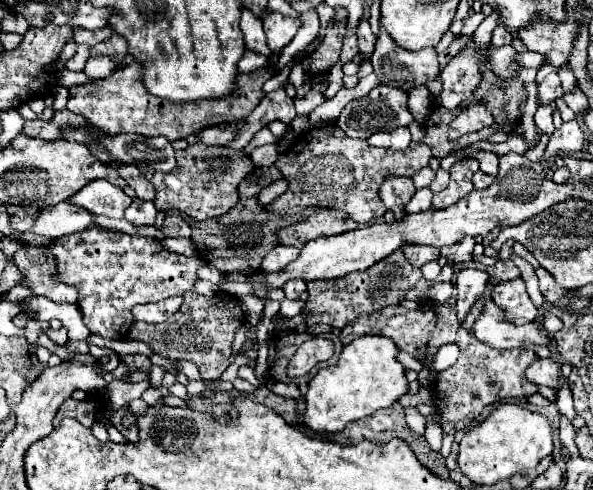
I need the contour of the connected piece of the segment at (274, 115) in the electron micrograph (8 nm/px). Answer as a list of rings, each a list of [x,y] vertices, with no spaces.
[[[283,83],[279,89],[267,93],[267,95],[261,99],[261,103],[259,103],[259,105],[253,109],[253,113],[247,117],[247,125],[241,127],[239,133],[237,133],[237,137],[235,137],[233,141],[229,141],[229,145],[225,145],[225,147],[243,151],[243,149],[251,143],[253,135],[255,135],[259,129],[267,127],[271,121],[283,121],[283,123],[289,125],[295,115],[297,115],[297,113],[295,113],[295,107],[293,107],[293,99],[287,97],[287,93],[285,93],[285,83]]]

